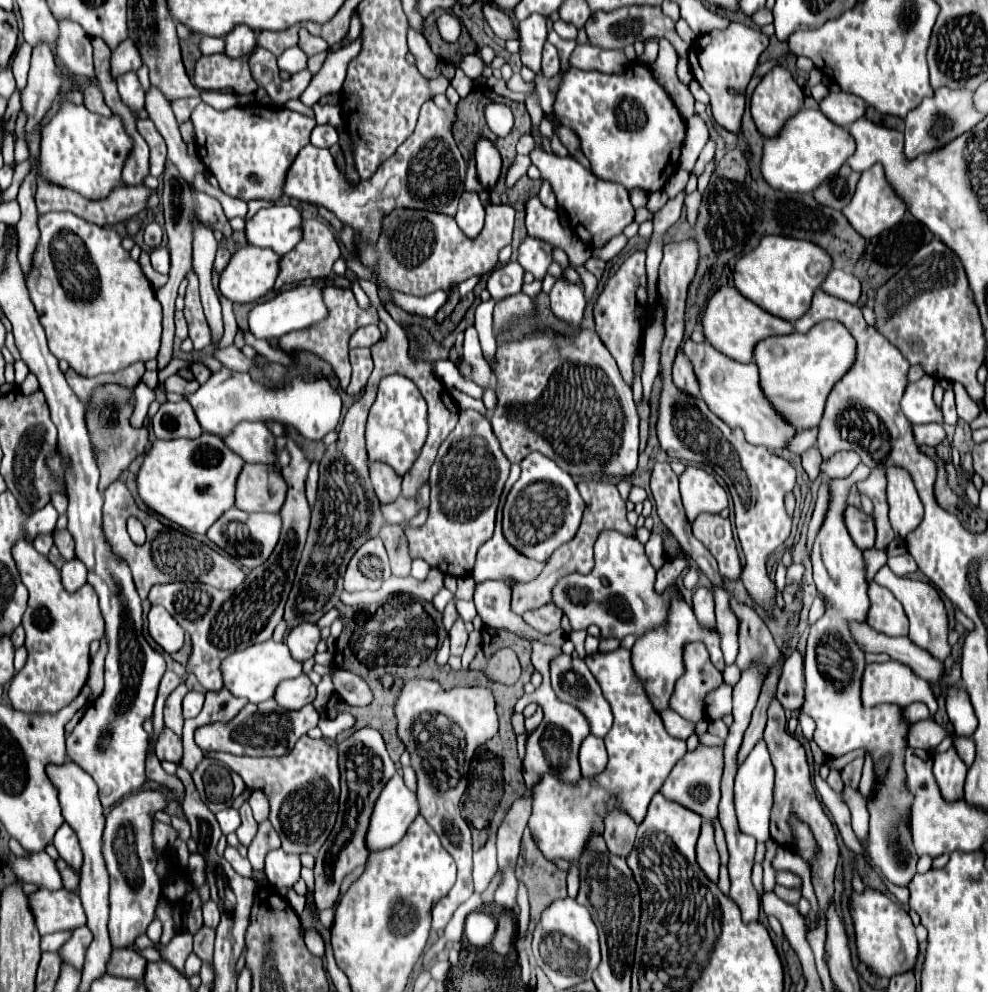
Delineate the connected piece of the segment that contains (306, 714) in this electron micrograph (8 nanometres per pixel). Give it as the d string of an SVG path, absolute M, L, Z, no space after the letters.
M274 699L264 703L248 703L232 721L228 723L210 723L196 729L194 739L202 751L226 751L232 755L248 757L282 757L292 751L296 741L318 725L318 711L314 705L306 705L298 711L282 709Z

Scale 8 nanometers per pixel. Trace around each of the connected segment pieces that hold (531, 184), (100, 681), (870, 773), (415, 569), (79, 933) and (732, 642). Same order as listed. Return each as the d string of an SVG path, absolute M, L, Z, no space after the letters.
M526 175L522 179L516 181L514 187L506 187L506 181L498 181L498 185L494 189L490 189L490 195L492 195L492 203L508 203L516 209L518 213L518 231L516 231L516 239L514 241L522 241L526 237L526 227L524 227L524 205L530 197L538 195L540 191L540 185L542 181L532 181L528 179Z
M106 637L100 641L100 649L96 655L90 659L90 675L88 675L88 687L90 687L90 701L96 701L104 689L104 657L108 653L108 643Z
M865 755L862 776L859 783L859 792L867 797L870 794L874 780L873 760L870 755Z
M414 559L414 561L412 561L412 571L410 571L410 575L417 580L423 581L427 578L430 569L431 567L426 561L422 561L422 559Z
M82 927L82 929L74 929L70 939L60 947L58 955L60 959L66 963L66 965L72 965L74 969L82 969L82 963L84 963L84 953L88 949L92 941L92 933L88 927Z
M714 589L716 599L716 629L722 633L722 653L726 665L732 665L738 653L738 621L730 613L728 605L728 591Z

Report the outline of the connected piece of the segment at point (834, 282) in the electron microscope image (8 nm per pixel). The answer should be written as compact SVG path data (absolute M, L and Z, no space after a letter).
M832 269L830 275L826 277L826 281L822 283L822 289L848 303L858 303L860 295L862 295L860 281L852 273L842 271L842 269Z

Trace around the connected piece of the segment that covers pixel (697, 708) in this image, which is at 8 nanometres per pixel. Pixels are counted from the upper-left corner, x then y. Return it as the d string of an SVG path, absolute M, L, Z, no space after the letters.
M702 641L684 645L684 675L676 681L670 707L684 719L698 723L704 717L702 701L722 685L722 673L712 665Z

